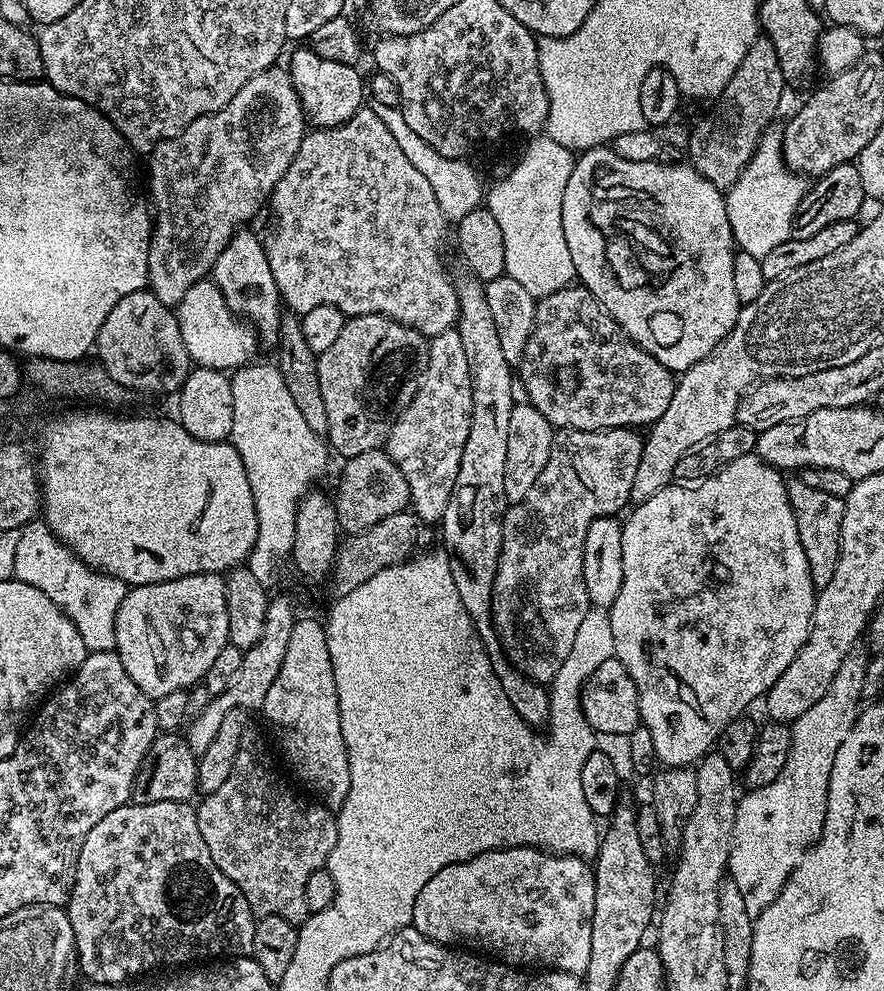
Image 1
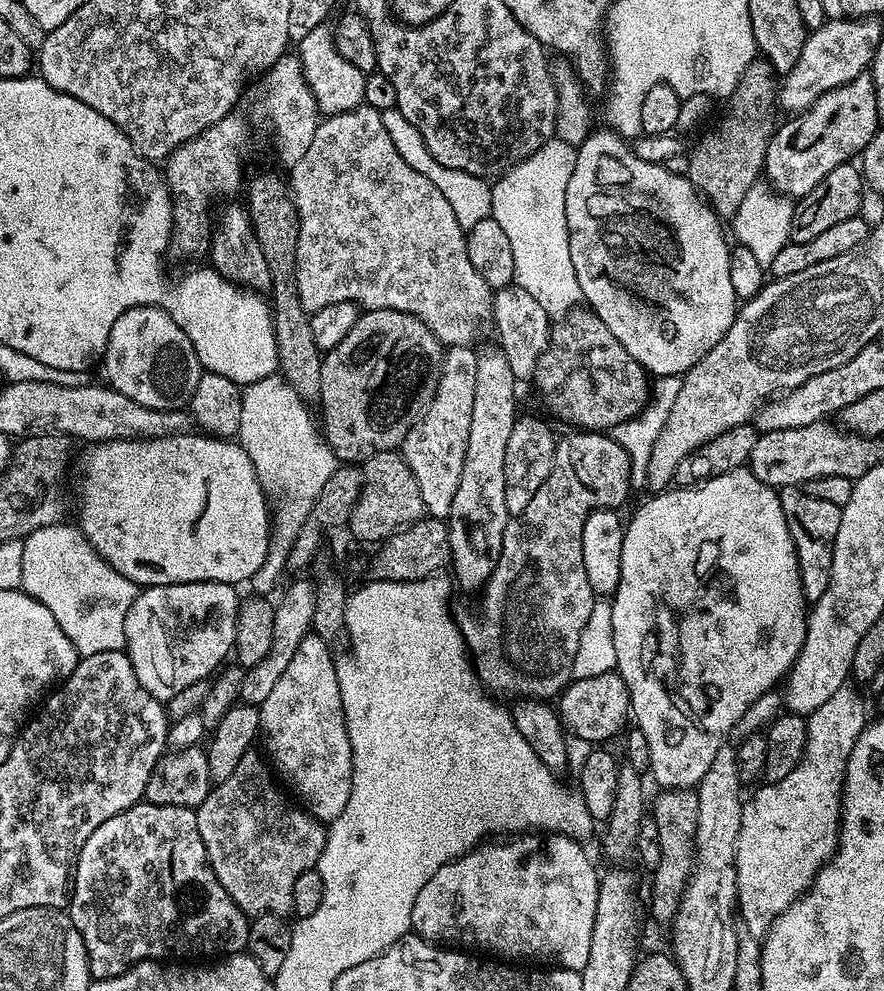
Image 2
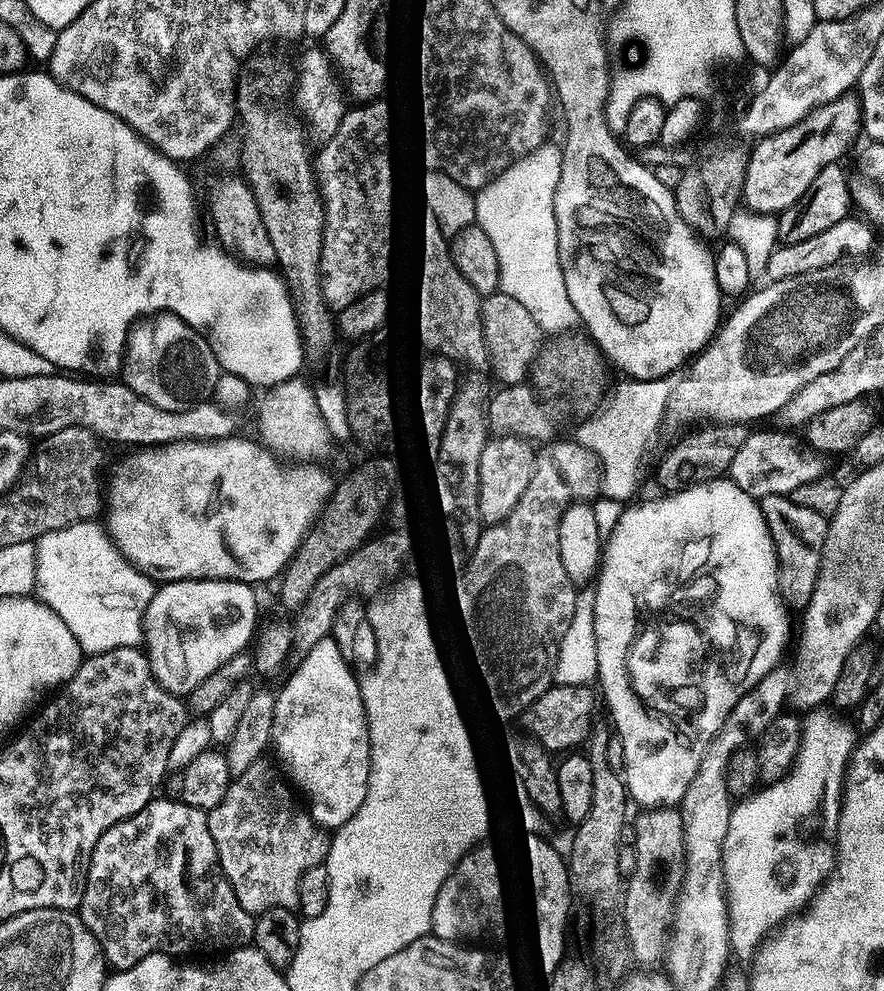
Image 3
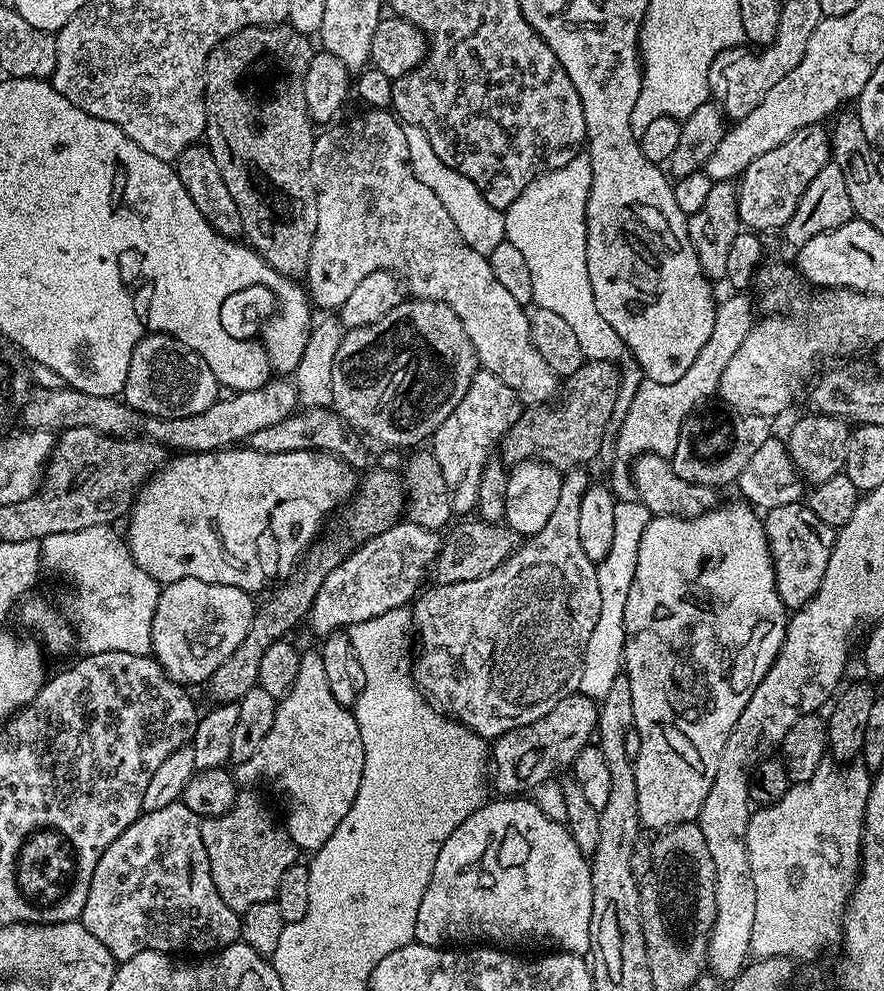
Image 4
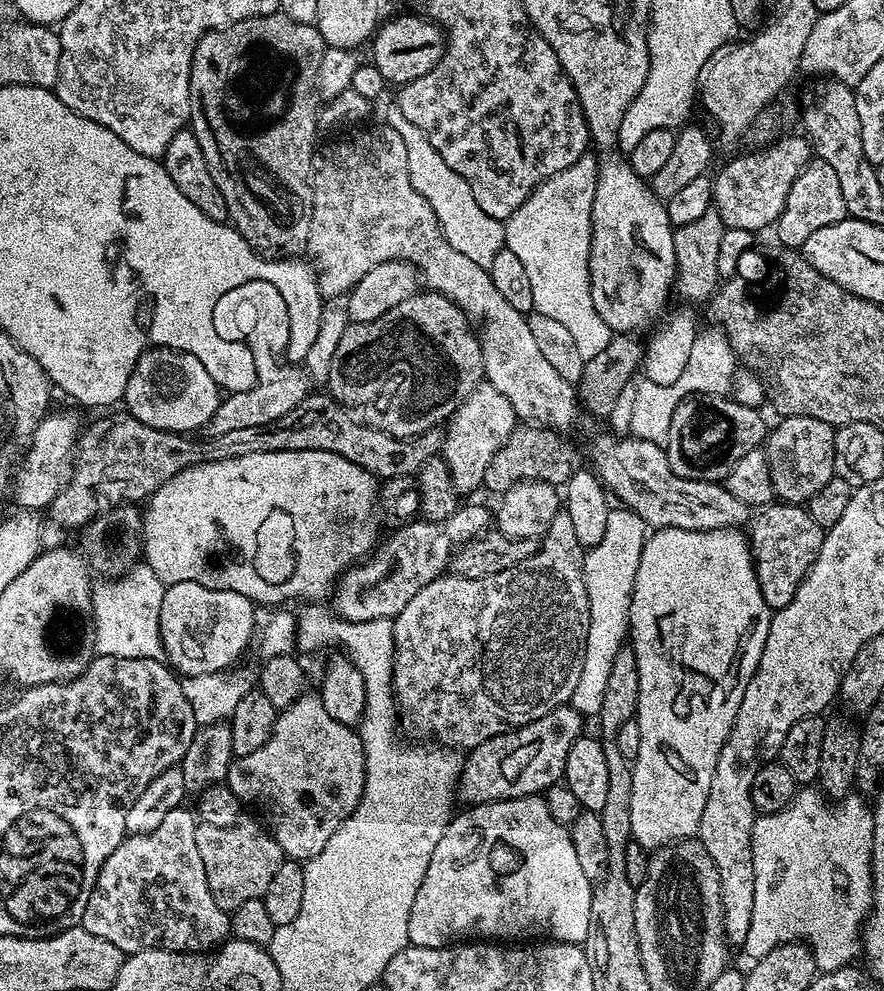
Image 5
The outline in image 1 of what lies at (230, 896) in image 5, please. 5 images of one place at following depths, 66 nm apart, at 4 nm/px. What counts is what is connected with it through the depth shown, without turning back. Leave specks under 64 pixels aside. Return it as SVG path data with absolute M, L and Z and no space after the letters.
M256 726L247 728L230 778L218 790L207 793L196 808L198 830L202 830L210 858L242 890L253 916L277 916L299 926L310 915L306 884L315 871L327 865L330 850L336 848L336 816L323 803L311 804L287 788L263 748Z

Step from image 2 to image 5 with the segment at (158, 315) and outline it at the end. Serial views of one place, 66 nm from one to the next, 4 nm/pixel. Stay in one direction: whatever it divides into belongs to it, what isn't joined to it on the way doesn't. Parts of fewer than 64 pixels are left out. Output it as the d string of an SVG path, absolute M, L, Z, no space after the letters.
M149 347L143 352L130 374L130 382L126 382L124 399L122 401L127 415L138 418L146 426L154 426L163 432L179 432L181 434L196 434L199 430L207 429L210 418L214 418L214 410L218 410L222 399L222 389L210 378L206 366L198 362L194 354L185 352L183 348Z

